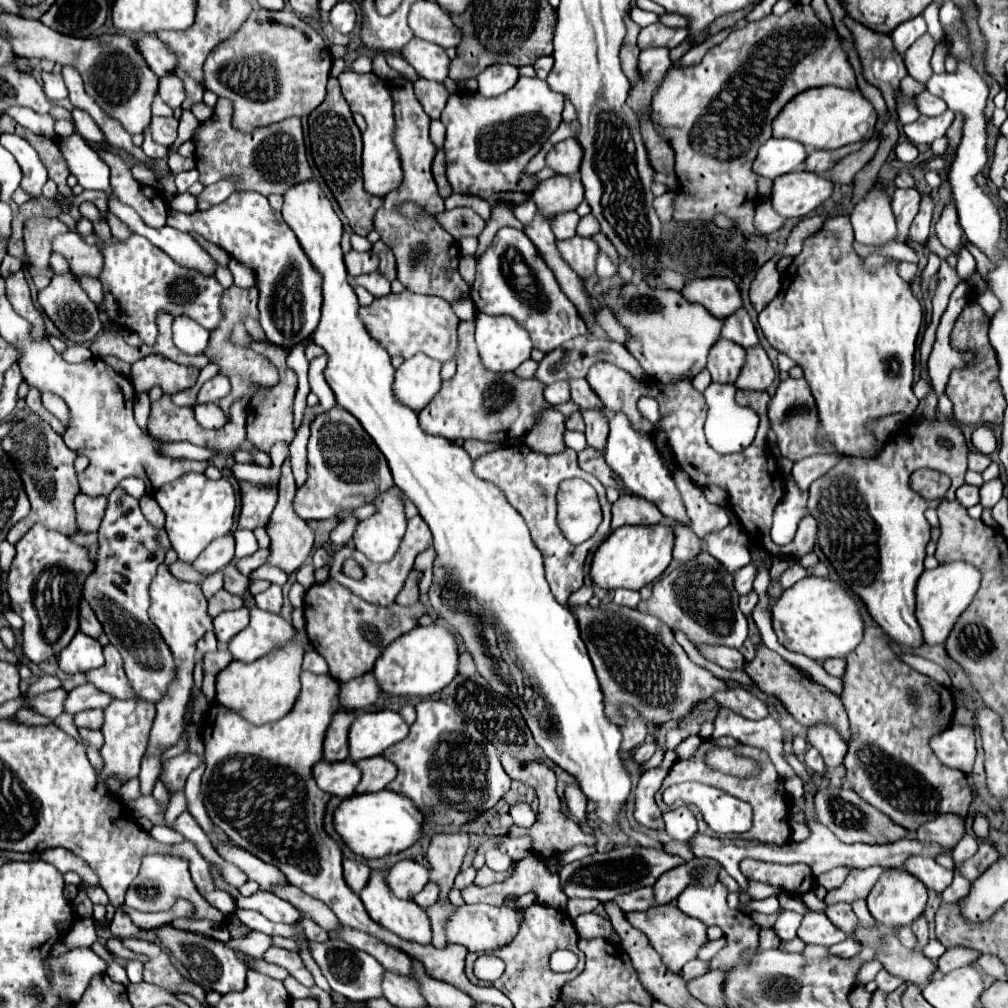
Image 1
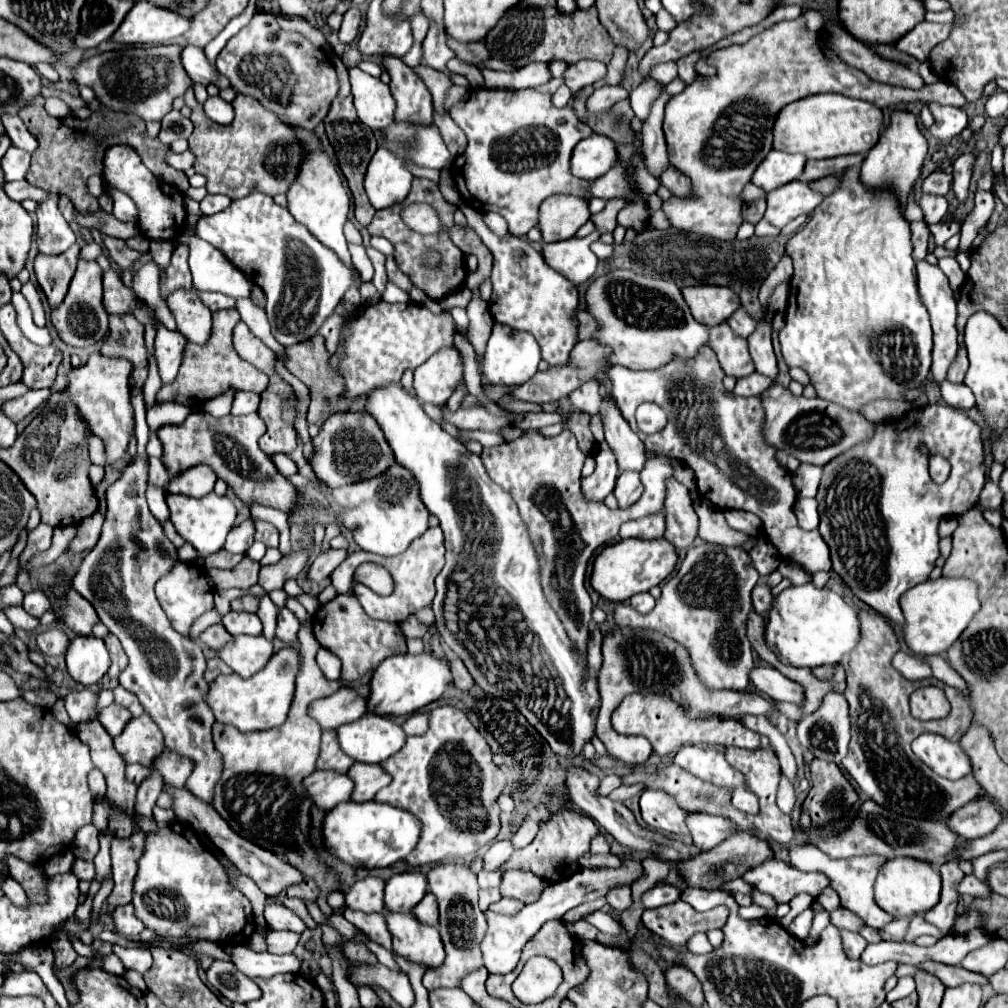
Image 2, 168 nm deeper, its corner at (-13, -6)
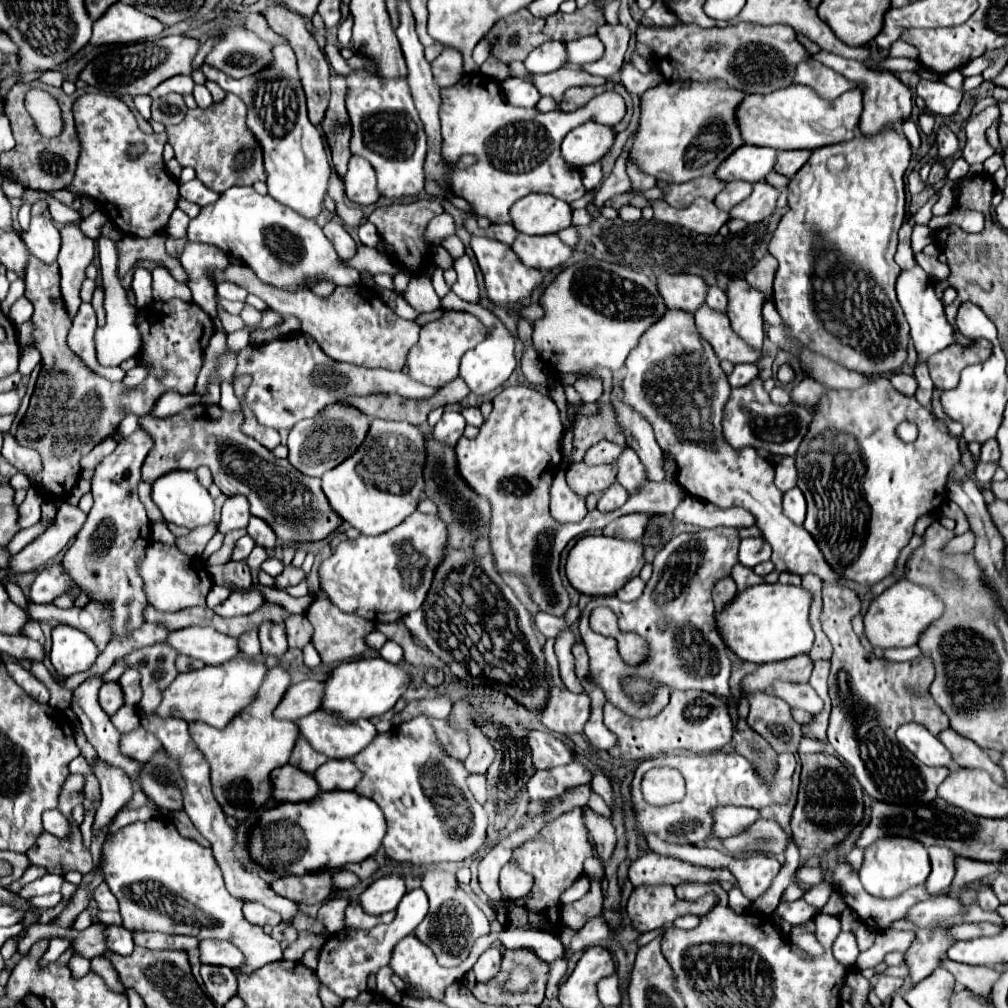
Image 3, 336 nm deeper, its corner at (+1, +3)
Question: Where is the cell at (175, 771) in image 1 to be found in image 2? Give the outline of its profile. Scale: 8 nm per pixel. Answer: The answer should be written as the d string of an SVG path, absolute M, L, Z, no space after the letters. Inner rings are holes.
M162 752L160 756L156 756L154 766L160 770L164 782L176 788L184 788L184 782L194 770L192 760L188 760L186 756L174 754L174 752Z

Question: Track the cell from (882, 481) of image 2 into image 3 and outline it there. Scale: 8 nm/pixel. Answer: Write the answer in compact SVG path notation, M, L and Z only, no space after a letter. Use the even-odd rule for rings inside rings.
M872 377L870 383L854 391L834 389L818 401L818 409L822 409L822 417L810 427L796 453L798 487L808 503L804 527L840 577L856 585L876 585L896 569L900 551L910 543L918 517L936 511L946 501L950 471L960 461L958 443L950 433L938 429L930 409L920 405L916 397L894 393L886 377ZM902 421L918 425L918 439L910 445L896 437L896 427Z

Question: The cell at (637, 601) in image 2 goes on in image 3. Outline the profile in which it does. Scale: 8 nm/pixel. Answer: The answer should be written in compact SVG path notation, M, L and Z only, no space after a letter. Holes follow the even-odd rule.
M640 577L636 579L630 579L616 595L622 599L622 601L636 601L644 591L644 581Z

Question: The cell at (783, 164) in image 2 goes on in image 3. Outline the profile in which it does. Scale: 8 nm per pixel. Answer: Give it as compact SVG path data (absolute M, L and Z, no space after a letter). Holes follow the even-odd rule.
M742 145L738 153L730 155L720 167L716 177L722 181L742 179L748 183L764 181L766 175L774 169L778 151L770 147L756 147L756 145Z

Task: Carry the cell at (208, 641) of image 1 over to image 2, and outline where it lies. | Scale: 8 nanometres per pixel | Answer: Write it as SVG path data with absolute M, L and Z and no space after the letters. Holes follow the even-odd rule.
M212 624L210 628L206 628L202 634L200 634L200 642L204 642L206 646L210 646L212 650L218 650L222 648L226 642L230 642L232 636L226 632L226 628L222 624Z

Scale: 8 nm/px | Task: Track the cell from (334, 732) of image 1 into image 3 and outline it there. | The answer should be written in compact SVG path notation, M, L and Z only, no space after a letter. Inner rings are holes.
M300 737L296 741L296 747L294 747L292 757L290 757L290 765L298 767L298 769L304 769L306 773L314 773L326 761L328 761L328 757L318 753L318 751L314 751L312 745L304 737Z

